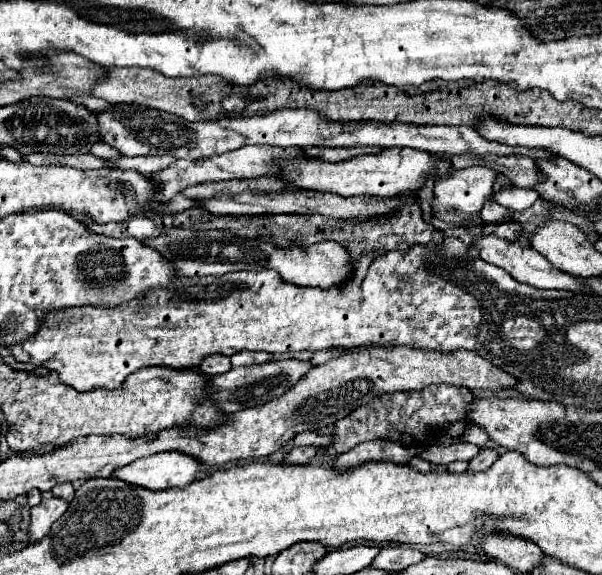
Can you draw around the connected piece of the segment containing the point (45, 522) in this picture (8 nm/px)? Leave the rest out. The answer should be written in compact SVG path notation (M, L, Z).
M58 497L46 499L40 505L32 507L30 509L30 527L28 527L30 543L40 541L42 537L46 537L52 523L64 515L66 507L68 507L68 503L64 499L58 499Z

